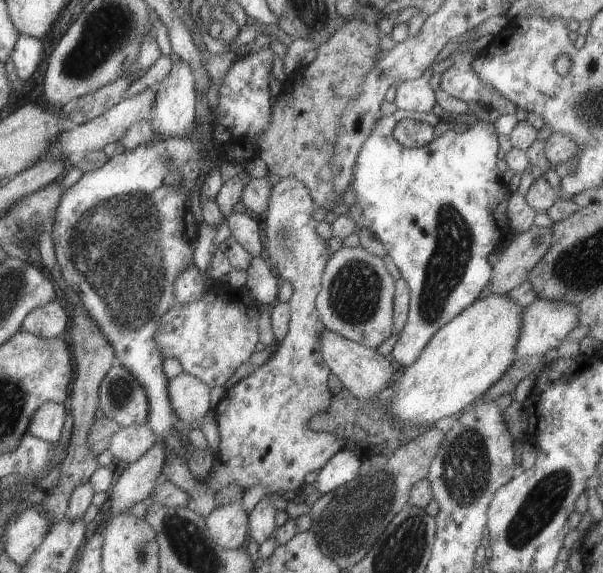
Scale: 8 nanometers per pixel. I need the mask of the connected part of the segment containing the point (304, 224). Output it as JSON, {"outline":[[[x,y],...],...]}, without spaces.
{"outline":[[[280,178],[280,181],[278,181],[276,185],[272,186],[272,189],[270,189],[270,197],[268,197],[268,209],[266,209],[265,214],[266,219],[263,219],[265,237],[262,243],[264,251],[263,256],[269,262],[269,265],[272,267],[274,273],[277,276],[282,277],[282,279],[286,279],[286,281],[288,281],[292,287],[292,294],[287,301],[289,307],[288,329],[284,339],[281,341],[281,344],[278,345],[278,349],[274,351],[267,361],[265,361],[259,367],[256,367],[256,369],[254,369],[250,374],[240,379],[239,382],[234,383],[230,389],[224,391],[224,395],[219,399],[214,408],[214,414],[217,418],[218,435],[220,439],[220,443],[218,443],[218,455],[214,457],[211,470],[206,475],[205,481],[198,485],[208,487],[210,491],[217,492],[219,489],[222,489],[222,487],[230,485],[230,483],[235,483],[238,486],[240,485],[240,487],[242,487],[244,490],[248,489],[248,487],[252,487],[252,485],[264,485],[266,492],[297,491],[300,488],[300,485],[302,485],[304,482],[304,477],[306,474],[318,471],[318,469],[320,469],[320,467],[322,467],[322,465],[324,465],[324,463],[326,463],[326,461],[332,457],[332,455],[344,447],[344,439],[342,439],[342,437],[338,437],[338,435],[334,435],[334,433],[315,432],[308,429],[308,421],[310,421],[310,417],[312,417],[314,413],[318,414],[320,411],[324,412],[327,409],[331,399],[331,394],[330,391],[328,391],[328,385],[326,384],[326,379],[331,372],[329,371],[326,363],[324,363],[322,355],[320,355],[320,345],[318,345],[318,337],[322,335],[323,325],[315,309],[315,297],[318,291],[320,291],[322,272],[324,271],[324,266],[326,265],[326,261],[328,261],[329,257],[326,250],[326,241],[321,239],[315,231],[316,225],[319,222],[314,218],[315,208],[314,201],[312,201],[312,197],[310,197],[308,189],[304,187],[304,183],[294,178]]]}

